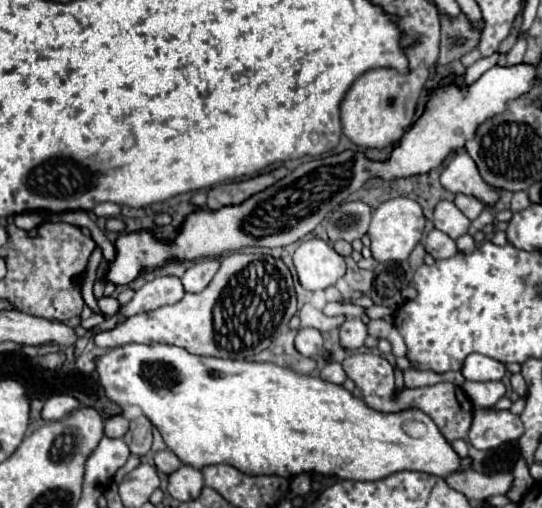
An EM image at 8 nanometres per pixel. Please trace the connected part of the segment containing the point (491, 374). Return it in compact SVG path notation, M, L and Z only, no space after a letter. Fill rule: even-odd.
M470 354L462 364L462 376L466 380L502 380L504 374L504 364L484 354Z

